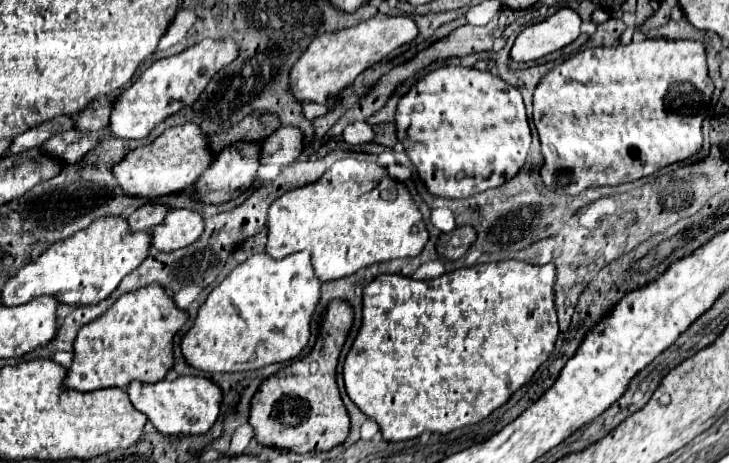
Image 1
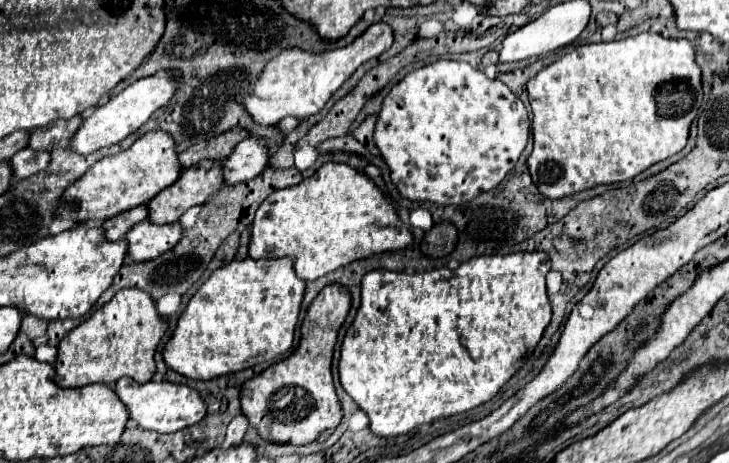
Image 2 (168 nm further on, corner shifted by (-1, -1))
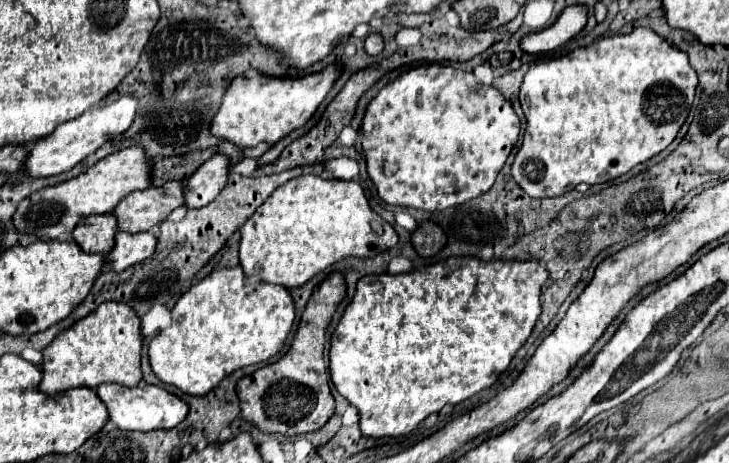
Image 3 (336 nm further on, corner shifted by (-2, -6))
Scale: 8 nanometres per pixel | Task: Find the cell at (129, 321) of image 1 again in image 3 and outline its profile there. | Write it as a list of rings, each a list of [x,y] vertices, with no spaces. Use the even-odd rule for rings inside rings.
[[[102,303],[82,321],[74,323],[68,331],[60,333],[50,347],[42,351],[42,383],[40,391],[56,395],[72,387],[96,389],[102,383],[118,383],[124,387],[136,387],[142,381],[142,331],[140,319],[132,307],[124,303]]]

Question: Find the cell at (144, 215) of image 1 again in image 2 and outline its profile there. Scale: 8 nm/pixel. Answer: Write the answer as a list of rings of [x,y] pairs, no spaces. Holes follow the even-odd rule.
[[[135,206],[129,210],[123,210],[111,218],[107,218],[103,222],[103,232],[105,232],[105,240],[109,242],[117,242],[125,236],[125,230],[129,230],[129,226],[135,226],[137,222],[147,220],[147,210],[145,206]]]

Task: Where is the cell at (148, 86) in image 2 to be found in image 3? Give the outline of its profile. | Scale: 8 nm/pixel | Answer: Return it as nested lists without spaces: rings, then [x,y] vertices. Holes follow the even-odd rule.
[[[124,95],[110,105],[92,107],[86,113],[82,113],[78,119],[58,125],[54,133],[50,133],[44,139],[38,139],[32,145],[30,157],[26,159],[26,171],[34,177],[46,177],[46,175],[58,175],[58,173],[70,171],[76,163],[92,155],[106,141],[112,141],[114,135],[122,135],[124,131],[128,131],[128,127],[134,123],[138,115],[138,109],[140,109],[138,99],[132,95]]]

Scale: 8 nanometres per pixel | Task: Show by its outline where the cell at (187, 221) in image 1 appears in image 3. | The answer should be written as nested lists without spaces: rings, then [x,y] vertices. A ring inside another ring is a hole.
[[[120,231],[116,235],[114,249],[106,255],[106,267],[112,267],[114,271],[124,271],[152,257],[156,251],[156,245],[158,245],[158,239],[150,231],[138,233],[138,235]]]

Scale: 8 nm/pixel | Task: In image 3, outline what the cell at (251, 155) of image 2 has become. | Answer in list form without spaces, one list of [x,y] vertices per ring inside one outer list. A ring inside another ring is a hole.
[[[214,155],[192,177],[186,179],[186,207],[204,207],[212,203],[228,185],[232,161],[228,155]]]

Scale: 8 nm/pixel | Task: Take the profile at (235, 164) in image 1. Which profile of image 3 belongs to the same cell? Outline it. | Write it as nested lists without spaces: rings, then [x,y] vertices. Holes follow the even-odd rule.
[[[168,181],[160,187],[134,191],[114,209],[114,215],[118,217],[118,229],[128,233],[150,231],[154,225],[166,221],[174,209],[182,207],[184,199],[184,181]]]

